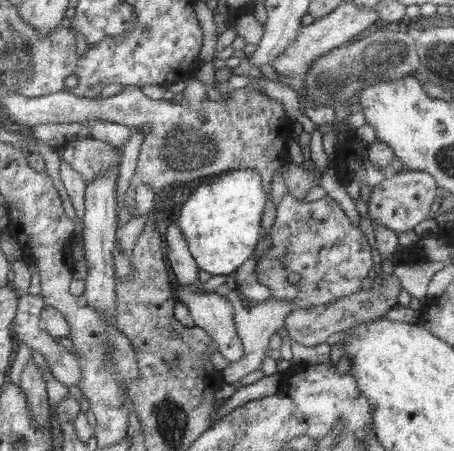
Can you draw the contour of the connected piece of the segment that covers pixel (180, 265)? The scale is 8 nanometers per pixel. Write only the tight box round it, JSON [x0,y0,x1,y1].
[165,222,200,287]

